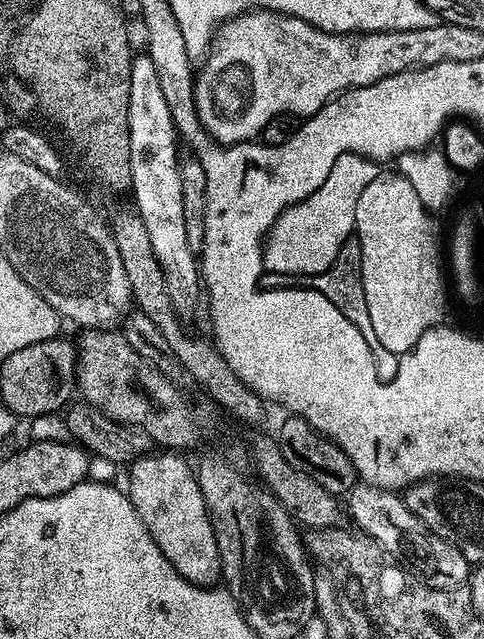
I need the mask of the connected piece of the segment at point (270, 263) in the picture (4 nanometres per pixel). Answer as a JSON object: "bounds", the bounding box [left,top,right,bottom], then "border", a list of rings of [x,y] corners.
{"bounds":[261,151,381,275],"border":[[[342,151],[332,162],[332,170],[316,189],[310,191],[303,201],[289,206],[270,225],[261,250],[261,264],[272,275],[315,275],[322,274],[333,266],[338,252],[348,237],[354,233],[355,209],[360,193],[381,173],[380,165],[370,158],[365,158],[356,151]]]}

